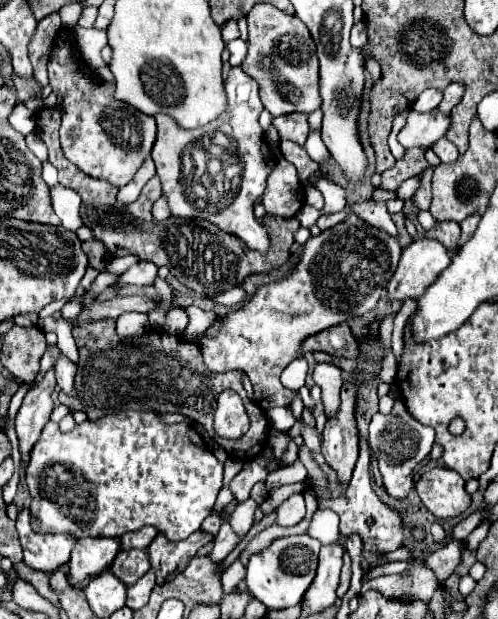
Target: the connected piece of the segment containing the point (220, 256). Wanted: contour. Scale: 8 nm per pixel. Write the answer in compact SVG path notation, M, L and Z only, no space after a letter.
M60 106L43 109L35 117L36 134L42 138L42 142L48 148L48 160L58 168L58 180L60 184L76 190L82 196L80 206L80 218L84 226L92 230L92 238L102 242L106 246L108 254L114 254L114 248L124 248L130 254L138 256L140 260L154 262L158 268L164 264L170 268L170 272L188 288L194 292L214 296L218 292L224 292L228 288L234 288L238 282L242 282L246 276L256 272L268 272L272 268L280 268L288 262L290 252L288 248L294 244L294 232L298 230L296 218L274 218L264 216L260 224L270 234L270 250L266 254L250 250L238 236L228 234L220 230L218 226L210 224L208 220L200 218L174 218L170 216L164 222L156 222L152 218L152 202L144 194L138 196L132 204L120 204L116 202L118 188L114 188L104 180L96 180L80 172L66 156L62 154L60 142L58 142L58 128L60 128Z

